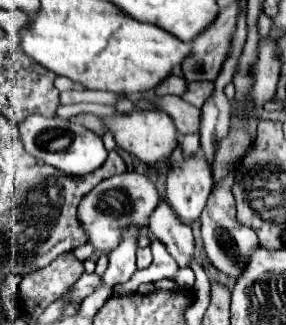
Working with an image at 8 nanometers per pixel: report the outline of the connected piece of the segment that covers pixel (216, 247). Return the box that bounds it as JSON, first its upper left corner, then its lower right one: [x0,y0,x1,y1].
[200,171,258,281]

